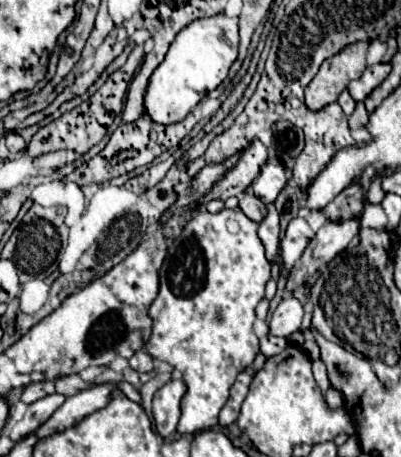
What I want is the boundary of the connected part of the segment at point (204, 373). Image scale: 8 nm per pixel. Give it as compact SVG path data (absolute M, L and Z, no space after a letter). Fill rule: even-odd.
M239 207L223 209L219 213L199 211L185 231L175 239L165 267L161 267L161 287L153 301L149 315L153 319L153 335L145 351L159 361L167 361L183 373L187 383L185 399L181 401L181 419L177 433L195 435L205 429L217 427L217 415L227 403L229 389L235 377L245 371L259 353L259 341L253 333L255 307L265 297L265 285L271 279L271 263L265 257L265 247L257 237L257 223L251 221Z

